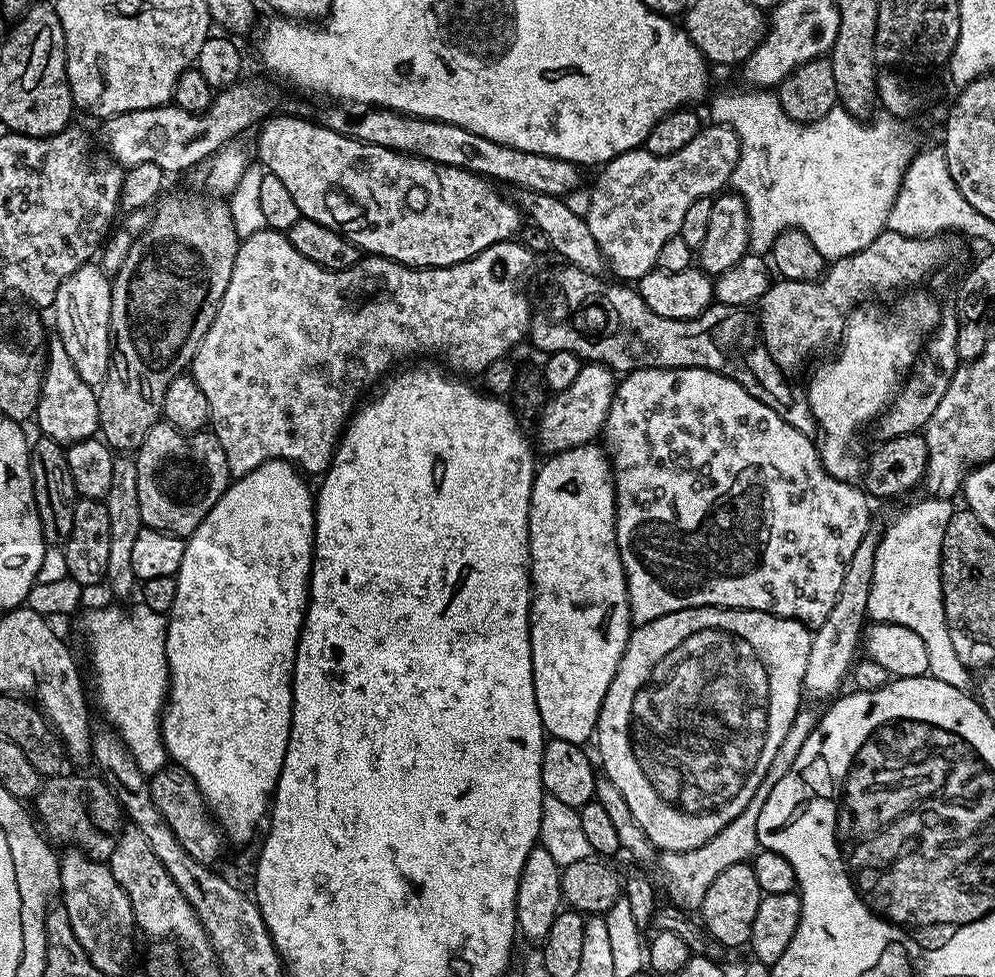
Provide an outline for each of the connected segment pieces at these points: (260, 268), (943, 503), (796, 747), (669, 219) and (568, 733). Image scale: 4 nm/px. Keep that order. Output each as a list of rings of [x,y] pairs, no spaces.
[[[263,228],[258,230],[258,234],[250,234],[243,237],[240,241],[240,249],[234,258],[234,270],[230,274],[230,286],[226,286],[226,294],[222,294],[222,302],[218,306],[218,314],[214,314],[214,322],[210,322],[210,330],[206,330],[206,338],[202,338],[202,346],[198,346],[198,354],[192,359],[190,365],[190,375],[194,378],[194,382],[198,382],[198,387],[202,389],[202,394],[206,394],[206,402],[210,402],[210,414],[212,419],[210,421],[210,431],[213,436],[218,438],[218,442],[222,446],[222,450],[226,450],[226,462],[228,463],[228,471],[233,477],[239,478],[250,474],[252,470],[270,462],[271,460],[287,460],[290,464],[295,464],[300,469],[301,473],[307,474],[309,477],[315,478],[323,477],[327,472],[328,467],[332,465],[333,459],[336,455],[336,450],[340,442],[340,437],[344,434],[344,429],[349,423],[350,417],[353,415],[354,409],[357,407],[358,401],[356,396],[363,394],[367,388],[375,389],[399,365],[401,362],[408,362],[411,356],[420,356],[416,358],[436,358],[432,356],[441,356],[445,360],[443,363],[447,365],[453,373],[456,372],[476,372],[476,374],[483,374],[490,366],[490,362],[495,360],[503,360],[509,355],[508,352],[520,339],[527,337],[530,332],[530,325],[532,322],[532,313],[534,311],[533,305],[528,304],[528,296],[524,293],[524,279],[528,276],[528,271],[532,268],[532,252],[524,244],[519,244],[519,239],[513,238],[510,240],[503,240],[494,246],[490,246],[486,250],[482,250],[482,254],[478,254],[474,258],[470,258],[466,262],[458,262],[454,266],[442,266],[441,268],[412,268],[409,264],[399,264],[397,260],[388,260],[384,256],[368,256],[361,258],[354,266],[350,266],[341,272],[331,272],[322,266],[318,266],[314,262],[310,262],[310,258],[305,258],[304,255],[298,254],[298,250],[294,250],[294,246],[290,246],[287,235],[283,232],[276,232],[272,228]]]
[[[929,495],[924,499],[928,500],[920,500],[902,509],[893,518],[892,525],[884,533],[879,533],[868,614],[873,621],[914,630],[926,646],[927,675],[938,678],[938,682],[946,682],[946,686],[968,692],[973,687],[974,676],[958,658],[954,642],[950,642],[940,577],[942,538],[946,538],[946,526],[950,526],[954,505],[951,499],[943,496]]]
[[[806,708],[796,713],[787,734],[782,738],[781,745],[778,746],[777,753],[774,754],[773,761],[770,762],[769,769],[766,770],[764,779],[760,780],[758,789],[750,798],[750,802],[746,804],[746,809],[742,810],[742,813],[738,814],[733,822],[728,823],[714,838],[694,850],[663,852],[659,855],[658,865],[660,864],[663,874],[668,877],[675,892],[675,897],[672,898],[674,904],[686,910],[699,909],[702,898],[709,890],[711,883],[718,878],[719,874],[722,874],[722,871],[729,866],[745,863],[756,854],[759,849],[757,842],[758,817],[762,814],[762,807],[766,806],[766,800],[770,798],[770,793],[777,786],[779,779],[790,770],[795,759],[798,758],[803,743],[816,728],[816,721],[817,717],[810,716]]]
[[[709,123],[701,127],[700,132],[682,150],[669,156],[650,154],[647,147],[641,146],[633,152],[616,156],[603,165],[600,177],[592,188],[592,197],[588,200],[586,219],[598,250],[602,250],[607,267],[612,268],[613,277],[624,282],[639,282],[645,274],[656,267],[658,250],[662,245],[677,235],[682,226],[682,218],[691,204],[698,198],[715,197],[729,187],[734,166],[738,166],[740,157],[740,139],[733,128],[726,124]]]
[[[593,442],[591,444],[583,444],[577,448],[571,448],[565,452],[558,452],[547,457],[548,461],[541,463],[536,469],[536,477],[532,483],[532,493],[530,494],[530,522],[528,523],[528,554],[530,557],[530,567],[532,570],[532,606],[530,609],[530,627],[532,629],[532,677],[534,678],[534,694],[536,695],[536,701],[538,702],[538,710],[540,711],[540,717],[544,723],[545,733],[551,739],[565,740],[566,742],[574,742],[581,746],[587,745],[593,739],[596,731],[596,723],[598,722],[598,714],[600,713],[600,707],[602,702],[606,698],[606,690],[610,690],[610,682],[614,682],[614,674],[618,670],[618,664],[622,662],[622,654],[626,650],[628,645],[628,639],[632,636],[632,629],[634,627],[632,623],[632,615],[630,614],[630,602],[628,601],[628,583],[626,582],[626,574],[624,573],[624,567],[622,566],[622,558],[620,557],[620,551],[618,550],[618,542],[616,541],[616,486],[614,483],[614,473],[612,471],[612,461],[609,453],[605,451],[599,443]]]

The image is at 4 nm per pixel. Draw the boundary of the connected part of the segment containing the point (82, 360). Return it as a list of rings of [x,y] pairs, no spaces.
[[[99,263],[83,264],[70,278],[62,282],[56,295],[55,335],[62,342],[78,378],[93,386],[104,383],[108,368],[112,364],[112,331],[110,330],[110,302],[112,301],[112,280],[99,268]]]

